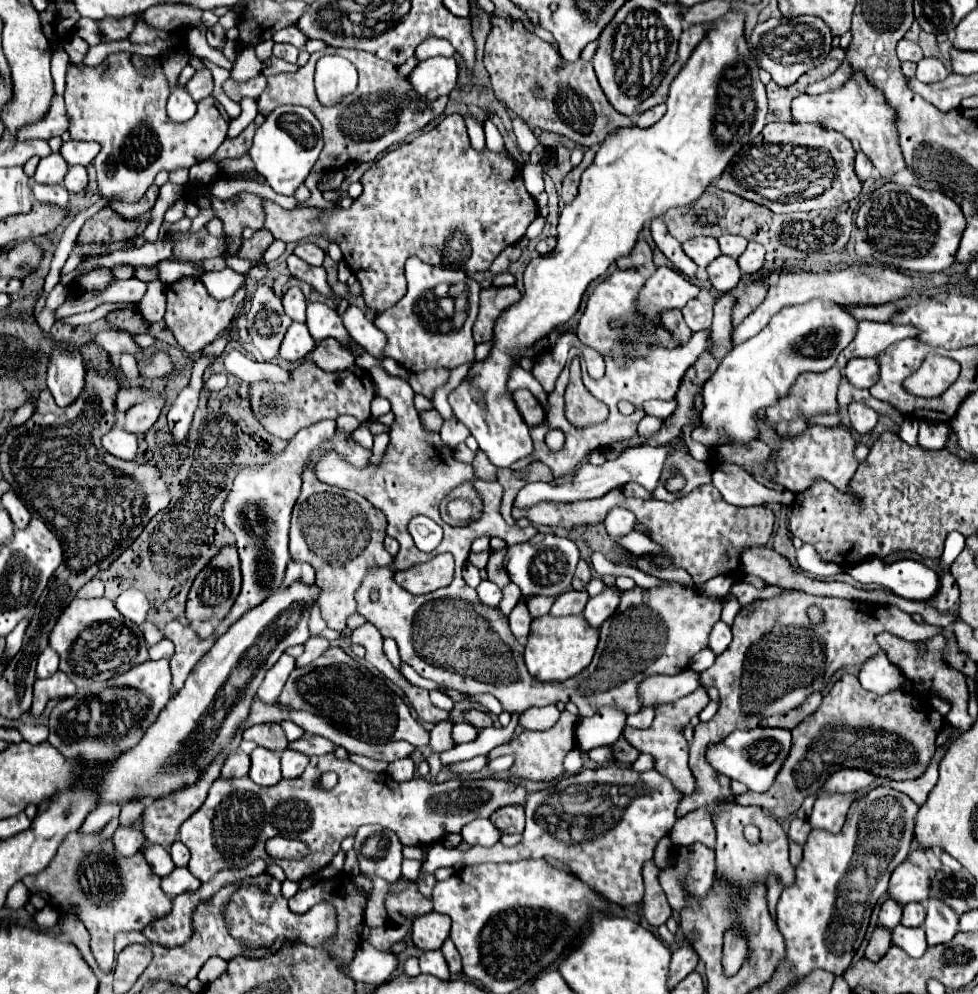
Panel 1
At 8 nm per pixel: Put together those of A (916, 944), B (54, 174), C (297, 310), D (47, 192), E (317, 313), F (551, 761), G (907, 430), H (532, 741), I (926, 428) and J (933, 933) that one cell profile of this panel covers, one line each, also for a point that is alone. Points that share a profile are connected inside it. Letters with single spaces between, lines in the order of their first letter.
A
B
C
D
E
F H
G
I
J

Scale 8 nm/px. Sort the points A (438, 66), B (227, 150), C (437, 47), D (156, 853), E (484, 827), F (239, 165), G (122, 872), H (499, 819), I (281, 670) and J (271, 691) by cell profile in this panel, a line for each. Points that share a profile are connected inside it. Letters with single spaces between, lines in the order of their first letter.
A
B
C
D
E
F
G
H
I J

